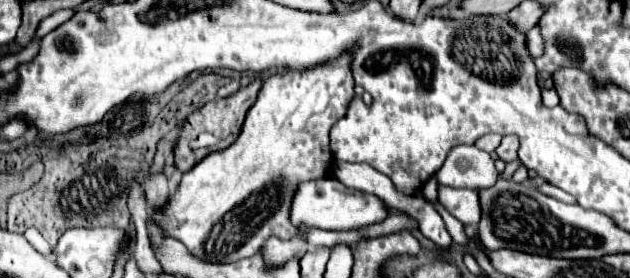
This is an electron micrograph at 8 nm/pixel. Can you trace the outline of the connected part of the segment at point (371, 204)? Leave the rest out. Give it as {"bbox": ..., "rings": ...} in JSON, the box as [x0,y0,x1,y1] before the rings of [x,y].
{"bbox":[290,178,388,230],"rings":[[[320,178],[310,182],[300,182],[294,192],[294,202],[290,206],[290,222],[294,226],[310,226],[322,230],[358,230],[374,222],[382,222],[388,216],[386,206],[372,194],[350,190],[342,182],[332,178]]]}

